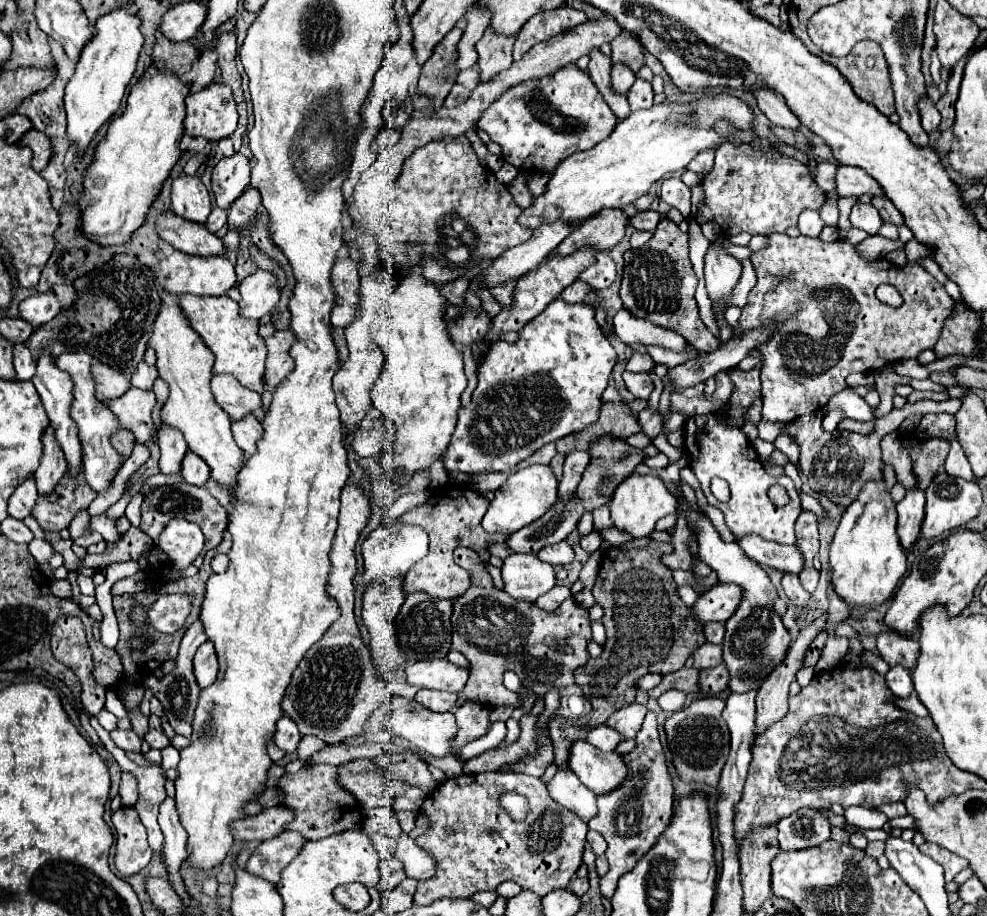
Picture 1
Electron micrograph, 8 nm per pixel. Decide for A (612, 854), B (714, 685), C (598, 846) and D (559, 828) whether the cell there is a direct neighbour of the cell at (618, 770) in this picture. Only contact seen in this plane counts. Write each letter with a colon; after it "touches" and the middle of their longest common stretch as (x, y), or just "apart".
A: touches (622, 783)
B: apart
C: apart
D: apart

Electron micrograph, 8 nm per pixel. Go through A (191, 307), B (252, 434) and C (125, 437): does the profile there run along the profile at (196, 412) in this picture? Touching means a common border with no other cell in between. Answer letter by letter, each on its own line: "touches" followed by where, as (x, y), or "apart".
A: touches (199, 335)
B: touches (235, 441)
C: apart

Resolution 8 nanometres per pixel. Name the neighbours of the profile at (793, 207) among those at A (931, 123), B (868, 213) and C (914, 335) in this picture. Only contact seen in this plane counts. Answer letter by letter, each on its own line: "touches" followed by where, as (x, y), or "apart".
A: apart
B: apart
C: touches (775, 232)

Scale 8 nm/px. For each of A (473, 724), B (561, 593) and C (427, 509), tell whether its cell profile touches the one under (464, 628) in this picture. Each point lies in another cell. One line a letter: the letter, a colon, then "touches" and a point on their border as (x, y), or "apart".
A: touches (474, 702)
B: touches (554, 609)
C: touches (464, 567)

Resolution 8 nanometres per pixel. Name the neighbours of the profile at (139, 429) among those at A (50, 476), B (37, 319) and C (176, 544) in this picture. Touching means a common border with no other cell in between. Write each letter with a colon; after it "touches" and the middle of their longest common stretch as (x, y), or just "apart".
A: apart
B: apart
C: apart

